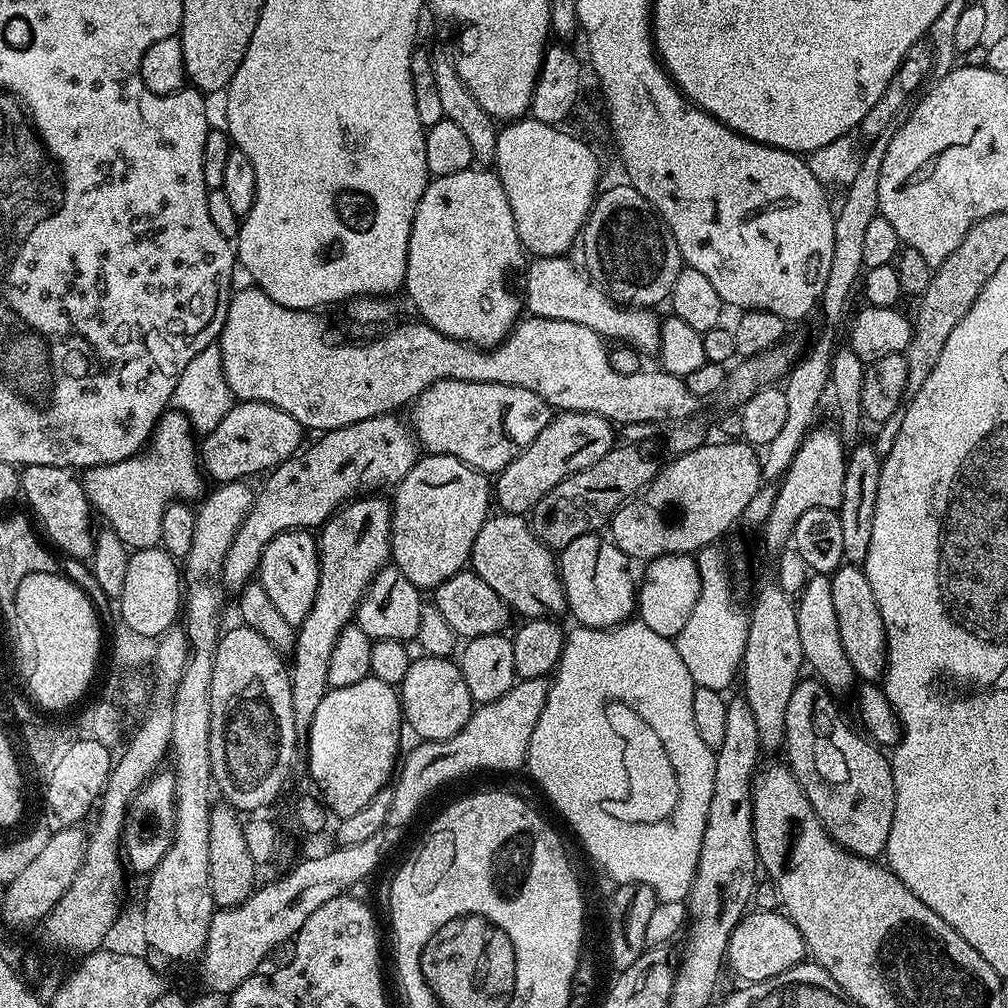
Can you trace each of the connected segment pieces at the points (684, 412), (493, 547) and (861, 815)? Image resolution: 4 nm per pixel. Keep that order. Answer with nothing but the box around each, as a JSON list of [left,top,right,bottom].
[[218,287,698,434],[471,514,568,620],[782,678,894,858]]

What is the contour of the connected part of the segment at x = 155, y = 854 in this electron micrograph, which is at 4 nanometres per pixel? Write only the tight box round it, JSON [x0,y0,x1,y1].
[120,771,176,874]

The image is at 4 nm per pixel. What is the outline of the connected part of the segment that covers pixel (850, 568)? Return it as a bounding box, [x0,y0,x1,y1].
[830,562,888,681]

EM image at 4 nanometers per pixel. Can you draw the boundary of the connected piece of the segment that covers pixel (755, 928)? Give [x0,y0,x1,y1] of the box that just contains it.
[726,910,805,984]

